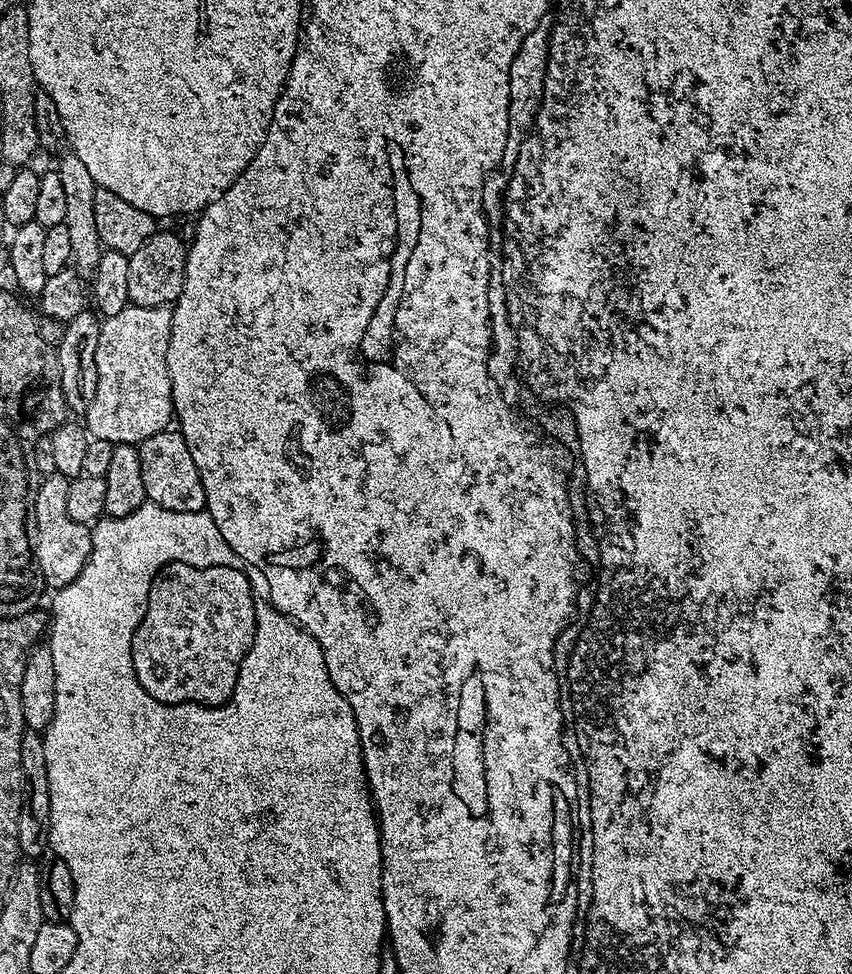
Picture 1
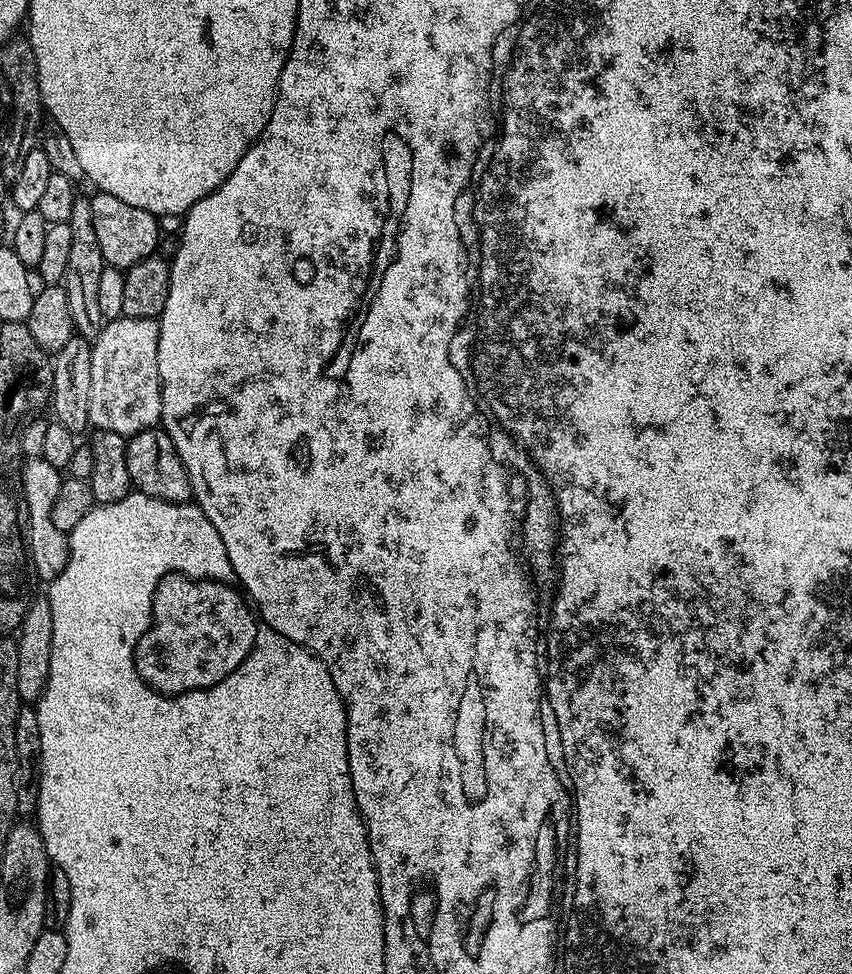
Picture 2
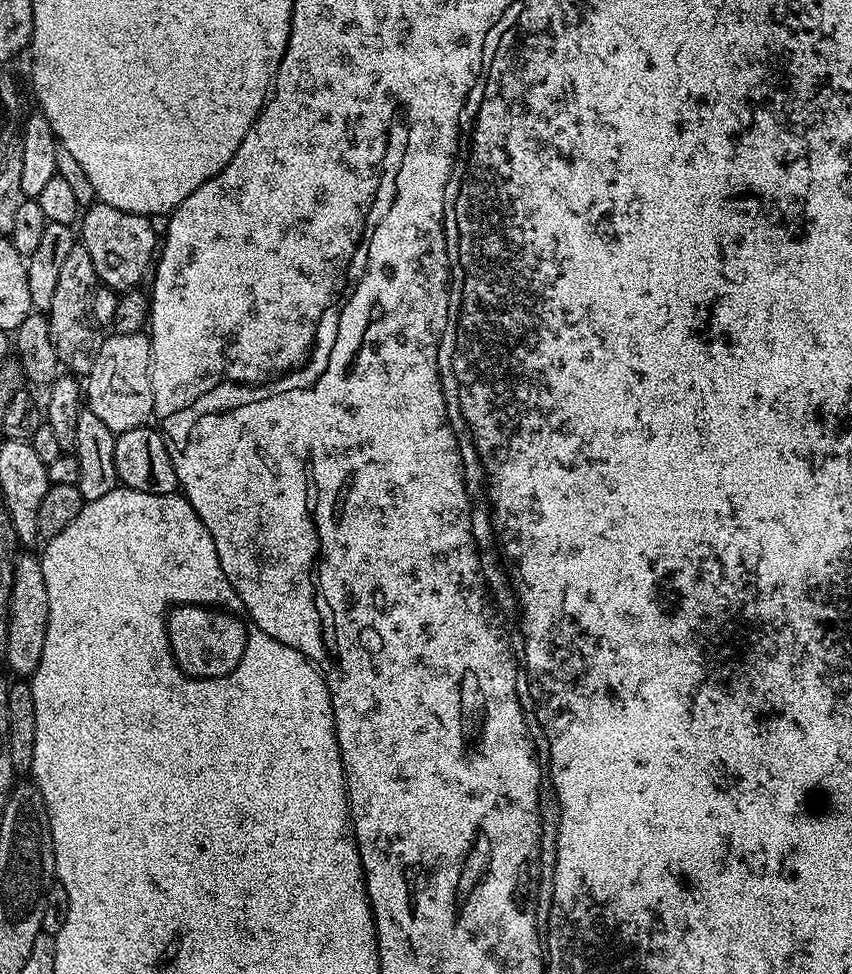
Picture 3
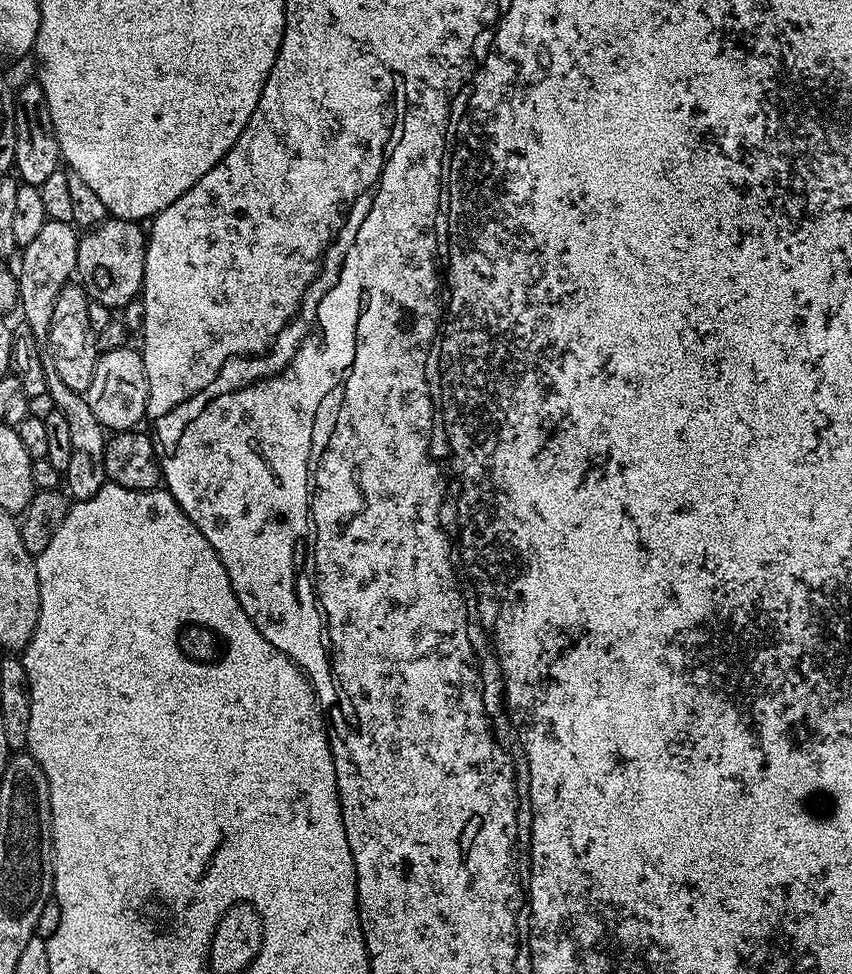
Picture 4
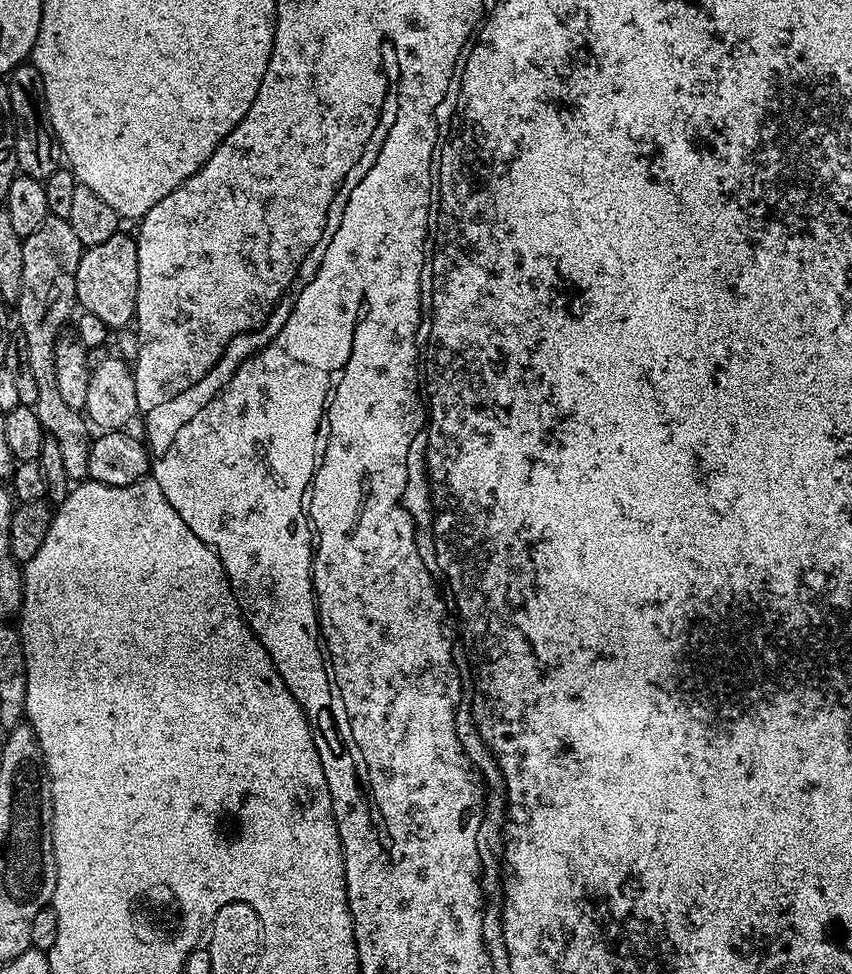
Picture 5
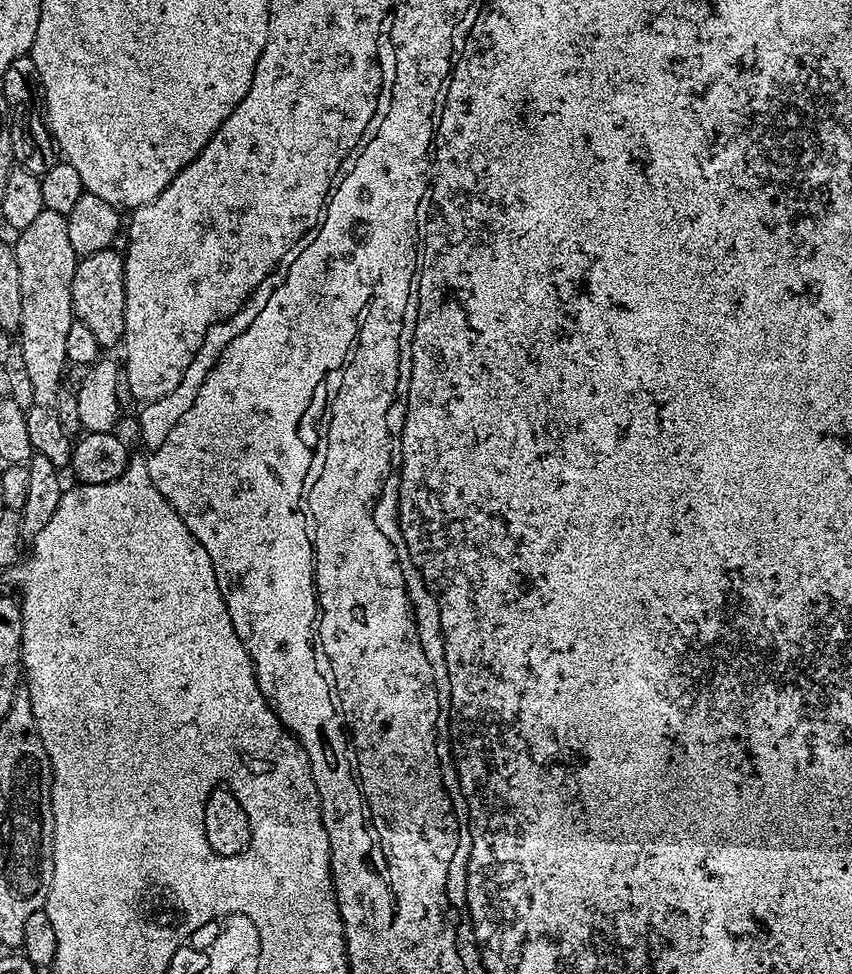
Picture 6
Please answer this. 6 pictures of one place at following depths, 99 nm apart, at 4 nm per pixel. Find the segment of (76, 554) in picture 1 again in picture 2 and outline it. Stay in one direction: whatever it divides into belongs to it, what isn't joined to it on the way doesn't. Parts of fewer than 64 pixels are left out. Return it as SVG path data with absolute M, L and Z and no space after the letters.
M28 458L23 462L25 464L22 464L18 472L18 483L24 503L28 505L26 543L30 553L30 564L35 575L37 572L44 582L50 582L64 569L68 561L68 536L62 530L58 530L58 526L54 526L52 521L54 498L58 498L62 472L42 458Z

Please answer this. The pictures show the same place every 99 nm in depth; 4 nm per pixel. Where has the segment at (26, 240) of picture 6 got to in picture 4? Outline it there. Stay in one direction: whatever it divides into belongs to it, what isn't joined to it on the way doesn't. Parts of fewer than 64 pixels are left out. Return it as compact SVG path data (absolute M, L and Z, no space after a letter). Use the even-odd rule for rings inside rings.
M48 220L46 226L34 238L34 242L23 245L19 253L19 307L24 307L23 323L37 338L47 337L51 315L59 292L70 284L76 270L80 236L72 224ZM53 371L48 372L48 390L47 395L52 396L55 411L66 418L67 425L70 426L71 453L70 466L66 473L66 492L73 501L89 500L102 490L108 475L104 469L104 441L106 439L106 430L94 418L94 410L90 410L87 399L81 393L75 392L62 382L58 374Z

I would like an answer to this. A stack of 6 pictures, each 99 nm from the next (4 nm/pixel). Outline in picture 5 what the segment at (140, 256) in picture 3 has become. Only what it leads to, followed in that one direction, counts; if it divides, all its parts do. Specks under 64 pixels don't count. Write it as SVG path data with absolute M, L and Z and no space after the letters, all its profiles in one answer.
M121 230L114 233L106 242L102 242L93 248L84 248L78 262L78 274L76 275L76 304L83 311L94 314L101 322L106 322L109 330L124 328L133 323L136 315L136 299L138 298L138 250L135 239L127 236L127 231Z

